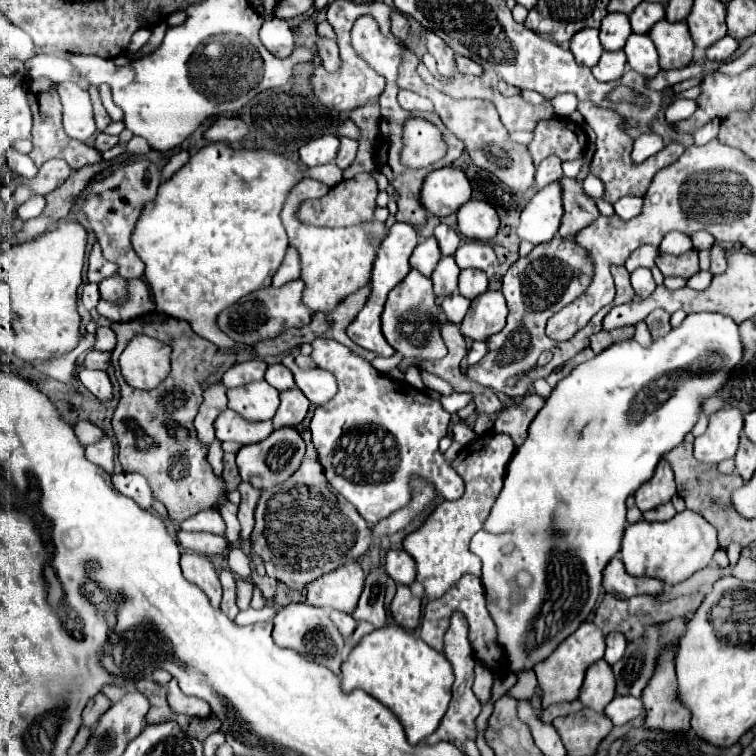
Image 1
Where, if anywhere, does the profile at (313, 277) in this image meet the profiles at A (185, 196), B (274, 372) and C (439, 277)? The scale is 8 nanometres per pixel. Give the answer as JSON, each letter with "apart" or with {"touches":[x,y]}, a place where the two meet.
{"A":{"touches":[281,211]},"B":"apart","C":"apart"}

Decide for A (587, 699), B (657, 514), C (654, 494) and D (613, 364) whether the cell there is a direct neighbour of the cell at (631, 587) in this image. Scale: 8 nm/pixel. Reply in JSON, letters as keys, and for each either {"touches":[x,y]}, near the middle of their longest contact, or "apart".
{"A":"apart","B":"apart","C":"apart","D":{"touches":[603,571]}}

